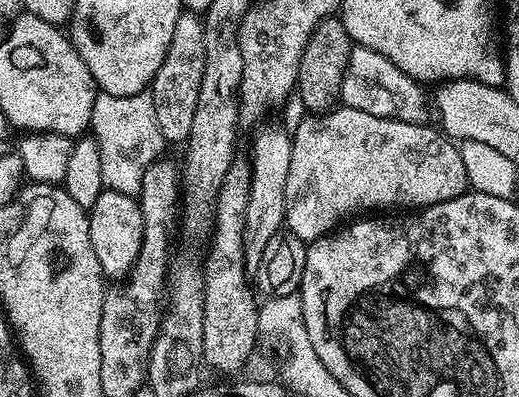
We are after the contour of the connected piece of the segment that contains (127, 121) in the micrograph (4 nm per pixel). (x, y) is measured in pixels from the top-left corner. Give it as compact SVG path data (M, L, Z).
M145 91L138 95L110 95L97 92L90 133L98 143L98 151L102 151L102 179L105 189L122 191L126 195L136 197L146 171L154 162L161 160L163 153L160 152L166 148L162 131L158 131L158 119L154 119L154 99L151 92Z

